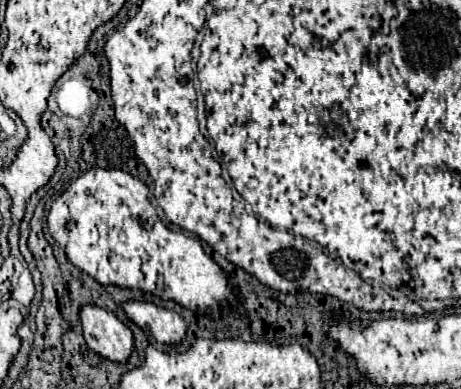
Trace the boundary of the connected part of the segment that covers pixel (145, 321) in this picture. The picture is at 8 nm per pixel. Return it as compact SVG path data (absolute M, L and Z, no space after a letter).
M126 302L124 304L124 312L128 314L128 318L142 328L144 334L156 338L156 342L160 344L182 344L184 336L186 336L186 324L184 320L166 308L158 308L150 302Z

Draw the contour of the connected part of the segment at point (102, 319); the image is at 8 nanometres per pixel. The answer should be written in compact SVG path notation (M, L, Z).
M96 306L80 310L82 330L88 346L110 362L124 364L134 352L134 336L130 328L120 322L112 312Z

